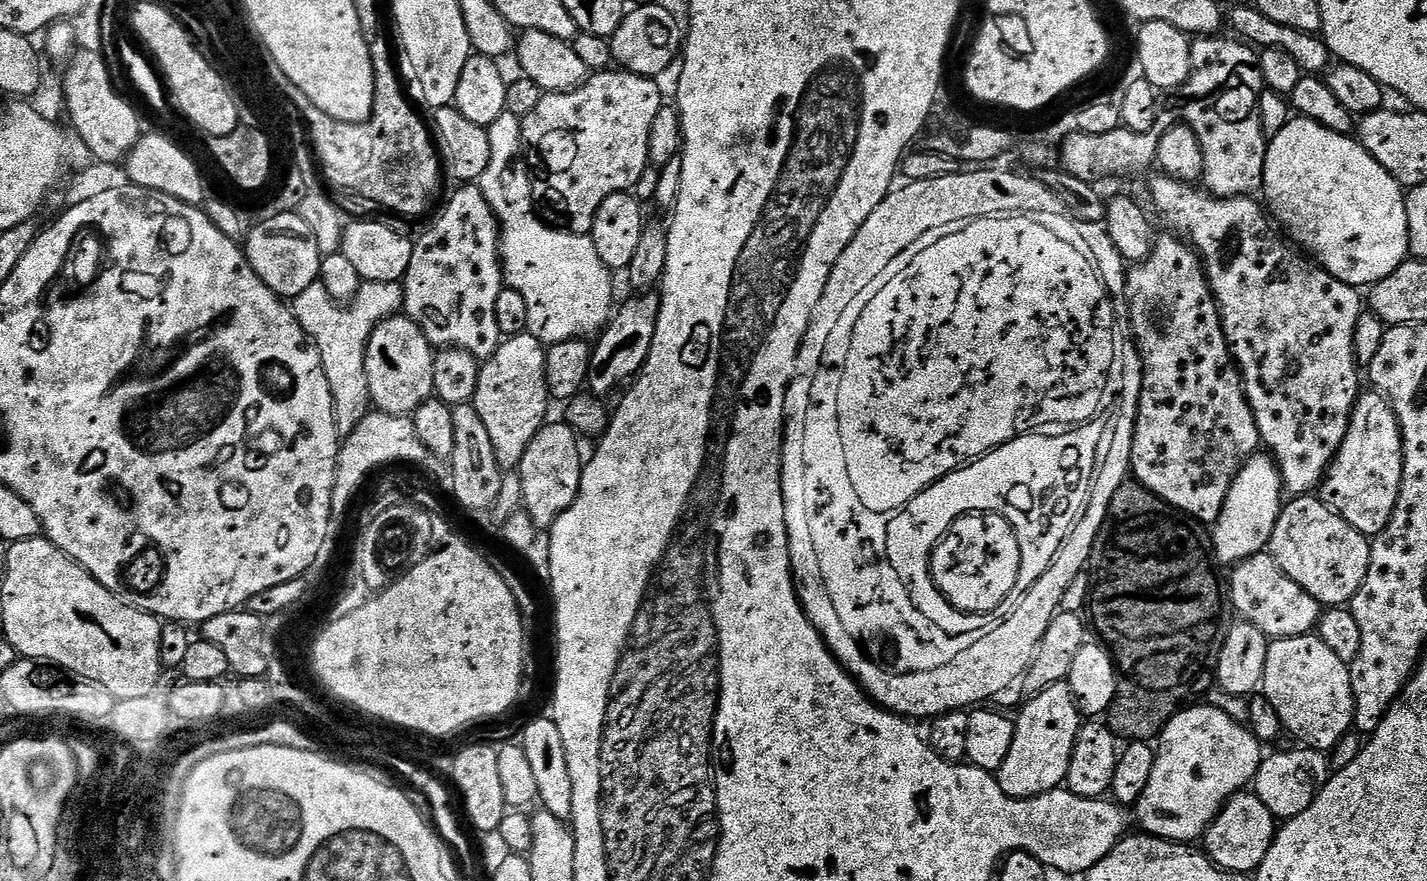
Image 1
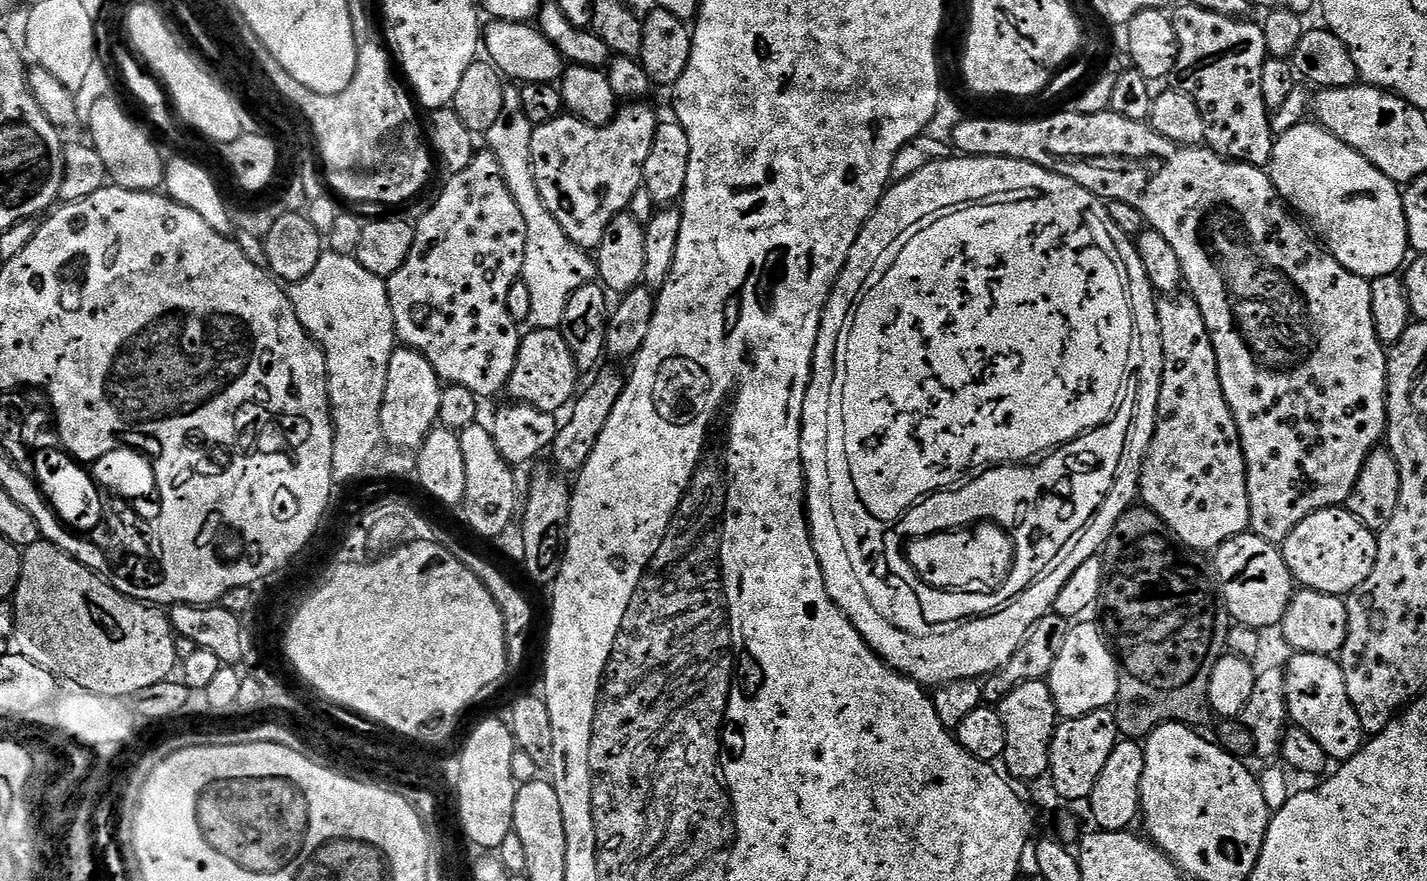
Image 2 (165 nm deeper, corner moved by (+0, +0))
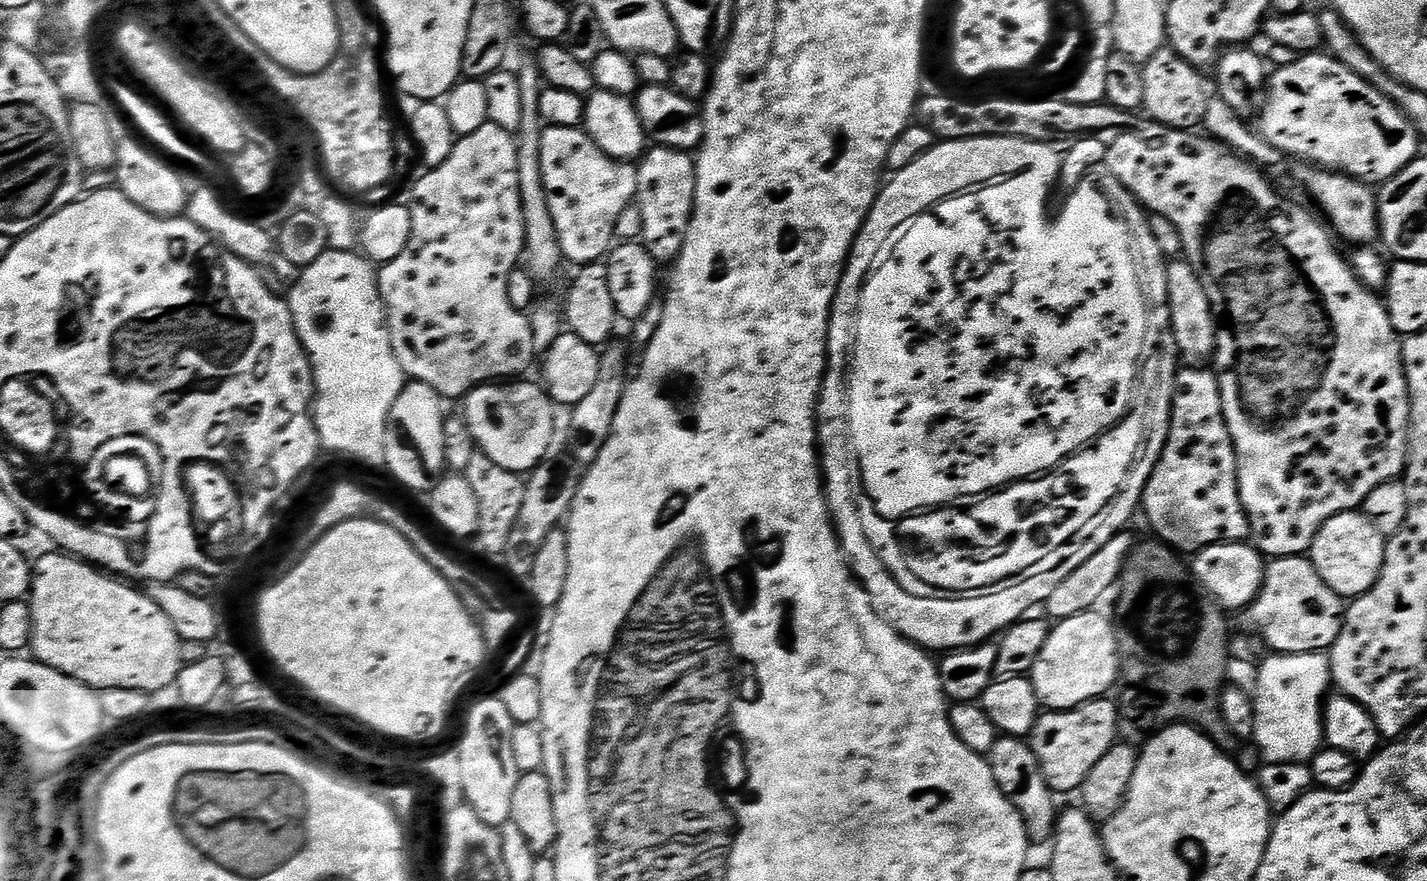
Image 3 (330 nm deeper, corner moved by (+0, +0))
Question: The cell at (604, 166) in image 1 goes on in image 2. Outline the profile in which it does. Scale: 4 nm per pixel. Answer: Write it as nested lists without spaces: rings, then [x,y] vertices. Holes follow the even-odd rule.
[[[628,102],[617,111],[609,124],[594,126],[577,116],[562,114],[554,122],[537,124],[532,129],[532,165],[534,182],[538,182],[538,194],[550,210],[550,214],[562,226],[562,230],[578,247],[595,250],[600,247],[602,234],[614,217],[627,213],[635,192],[644,183],[644,167],[650,155],[650,146],[654,146],[654,134],[658,117],[648,102]]]

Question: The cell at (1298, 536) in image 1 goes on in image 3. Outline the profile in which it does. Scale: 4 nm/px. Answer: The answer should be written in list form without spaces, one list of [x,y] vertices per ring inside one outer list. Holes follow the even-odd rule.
[[[1363,511],[1343,512],[1330,518],[1318,530],[1310,549],[1310,559],[1322,582],[1342,598],[1366,594],[1378,582],[1384,565],[1386,537],[1376,529],[1374,522]]]

